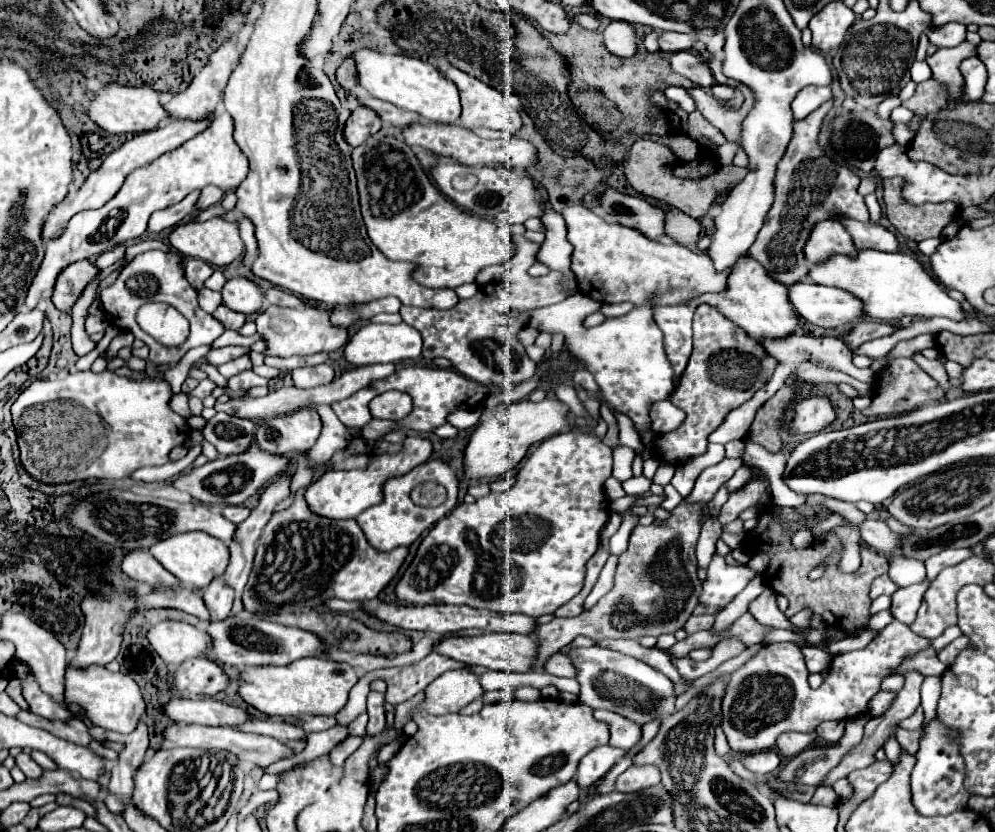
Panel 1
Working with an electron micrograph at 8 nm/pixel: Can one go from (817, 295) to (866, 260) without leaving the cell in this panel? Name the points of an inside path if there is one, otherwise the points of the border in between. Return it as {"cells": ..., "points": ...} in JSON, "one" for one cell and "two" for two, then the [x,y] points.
{"cells":"two","points":[[807,280],[815,284],[842,288],[850,292],[853,296],[863,301],[866,318]]}

